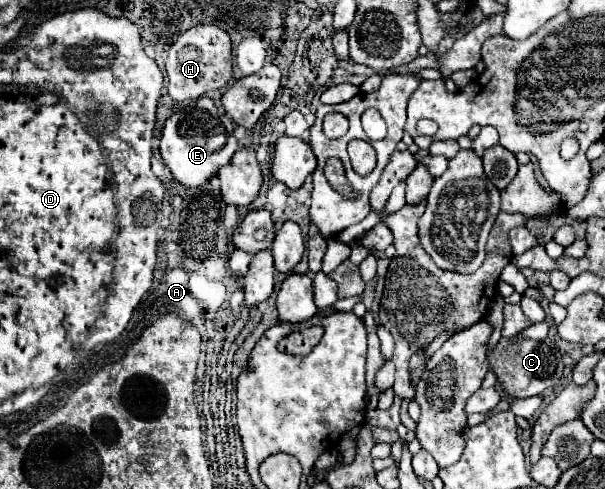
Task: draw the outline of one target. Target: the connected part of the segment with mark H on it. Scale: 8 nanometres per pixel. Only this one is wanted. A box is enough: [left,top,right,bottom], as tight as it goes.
[166,25,232,101]

